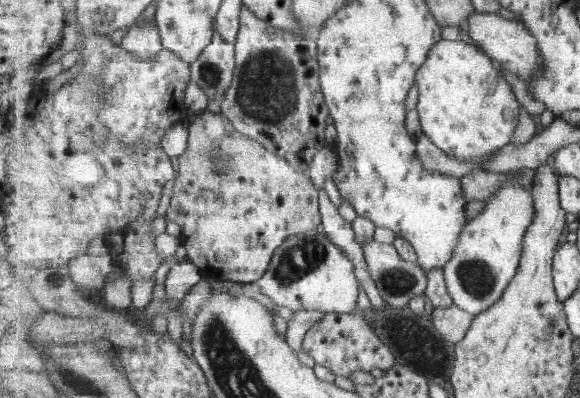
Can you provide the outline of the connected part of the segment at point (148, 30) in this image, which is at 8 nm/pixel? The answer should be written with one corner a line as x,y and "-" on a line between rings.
155,18
153,22
144,24
136,22
125,31
124,48
141,59
155,59
164,48
161,30

